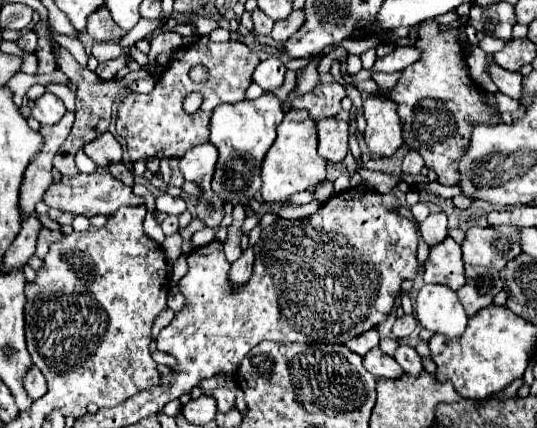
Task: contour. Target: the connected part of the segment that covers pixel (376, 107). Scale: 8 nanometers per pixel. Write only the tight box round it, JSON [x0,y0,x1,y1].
[364,98,402,156]

